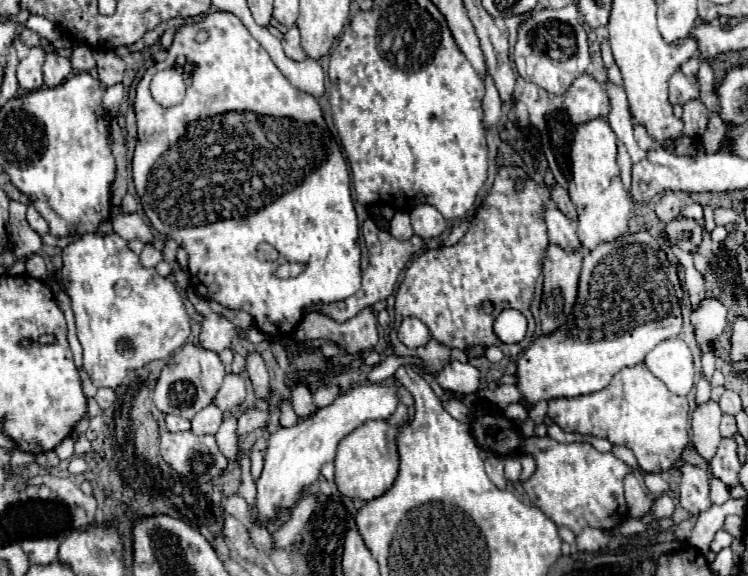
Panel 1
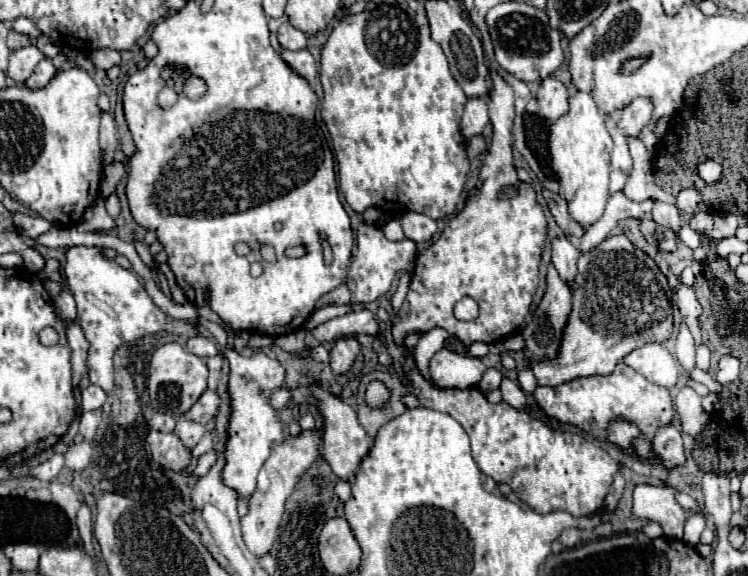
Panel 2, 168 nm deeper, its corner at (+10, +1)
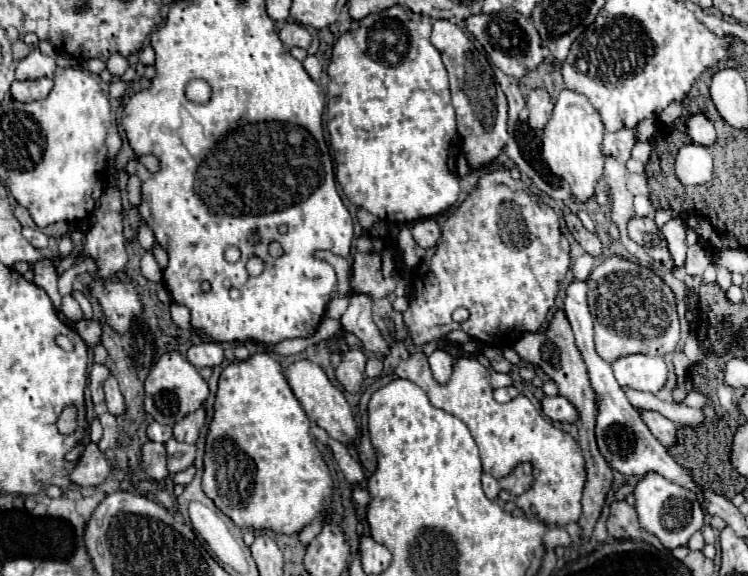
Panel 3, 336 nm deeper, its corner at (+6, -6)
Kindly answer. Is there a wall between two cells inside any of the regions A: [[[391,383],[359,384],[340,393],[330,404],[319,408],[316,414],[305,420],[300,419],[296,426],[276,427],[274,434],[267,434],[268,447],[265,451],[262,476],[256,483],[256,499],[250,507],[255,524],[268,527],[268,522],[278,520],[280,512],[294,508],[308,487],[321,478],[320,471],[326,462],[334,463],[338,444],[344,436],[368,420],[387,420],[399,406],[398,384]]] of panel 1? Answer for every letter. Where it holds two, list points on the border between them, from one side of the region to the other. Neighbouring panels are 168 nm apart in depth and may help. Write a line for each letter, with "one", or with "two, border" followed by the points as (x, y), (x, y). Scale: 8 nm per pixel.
A: one

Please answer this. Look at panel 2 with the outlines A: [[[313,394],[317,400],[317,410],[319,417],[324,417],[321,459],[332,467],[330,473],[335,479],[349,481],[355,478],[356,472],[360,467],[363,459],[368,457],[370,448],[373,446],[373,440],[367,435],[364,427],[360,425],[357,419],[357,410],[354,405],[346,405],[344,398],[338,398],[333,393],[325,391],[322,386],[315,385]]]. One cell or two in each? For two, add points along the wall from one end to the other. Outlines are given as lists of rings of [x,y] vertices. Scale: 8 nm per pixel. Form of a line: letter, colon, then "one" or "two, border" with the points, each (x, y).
A: one

